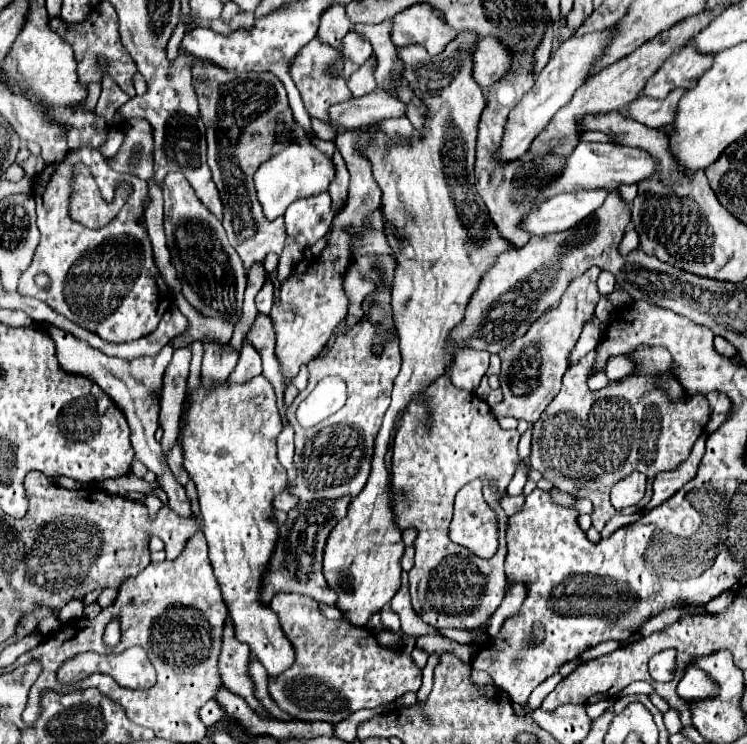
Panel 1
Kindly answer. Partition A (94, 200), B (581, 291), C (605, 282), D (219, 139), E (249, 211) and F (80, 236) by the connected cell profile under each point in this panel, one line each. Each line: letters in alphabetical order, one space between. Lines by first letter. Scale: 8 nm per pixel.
A
B
C
D E
F

